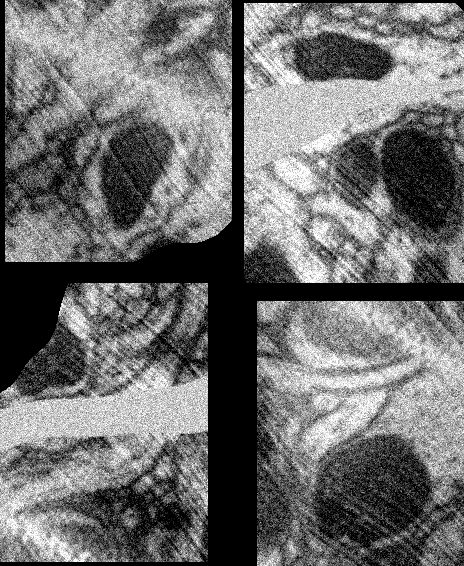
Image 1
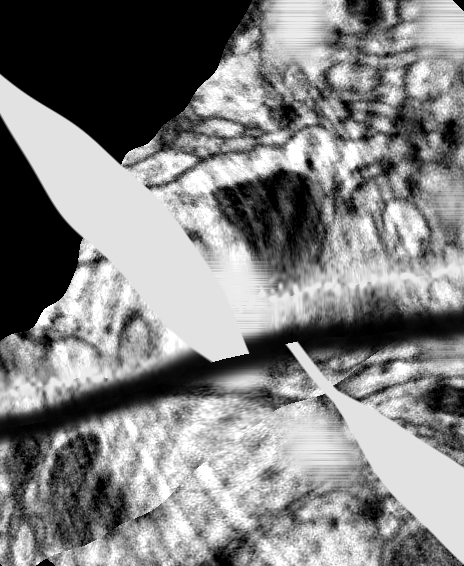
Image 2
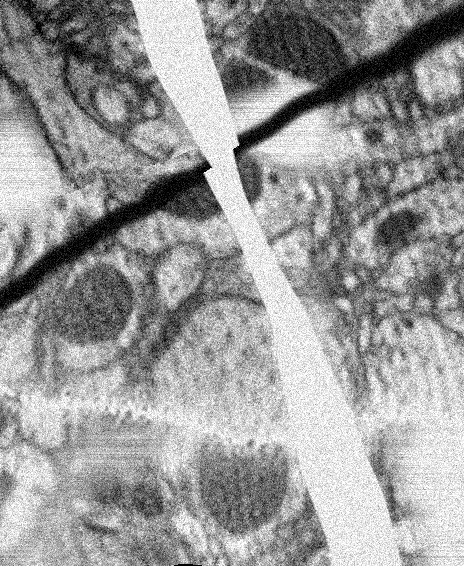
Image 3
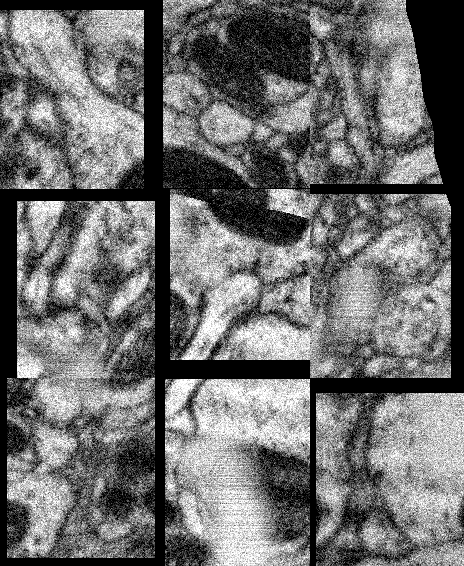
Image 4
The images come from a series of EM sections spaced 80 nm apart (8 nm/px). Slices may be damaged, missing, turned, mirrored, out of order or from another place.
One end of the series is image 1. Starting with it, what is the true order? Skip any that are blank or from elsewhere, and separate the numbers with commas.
1, 4, 3, 2

